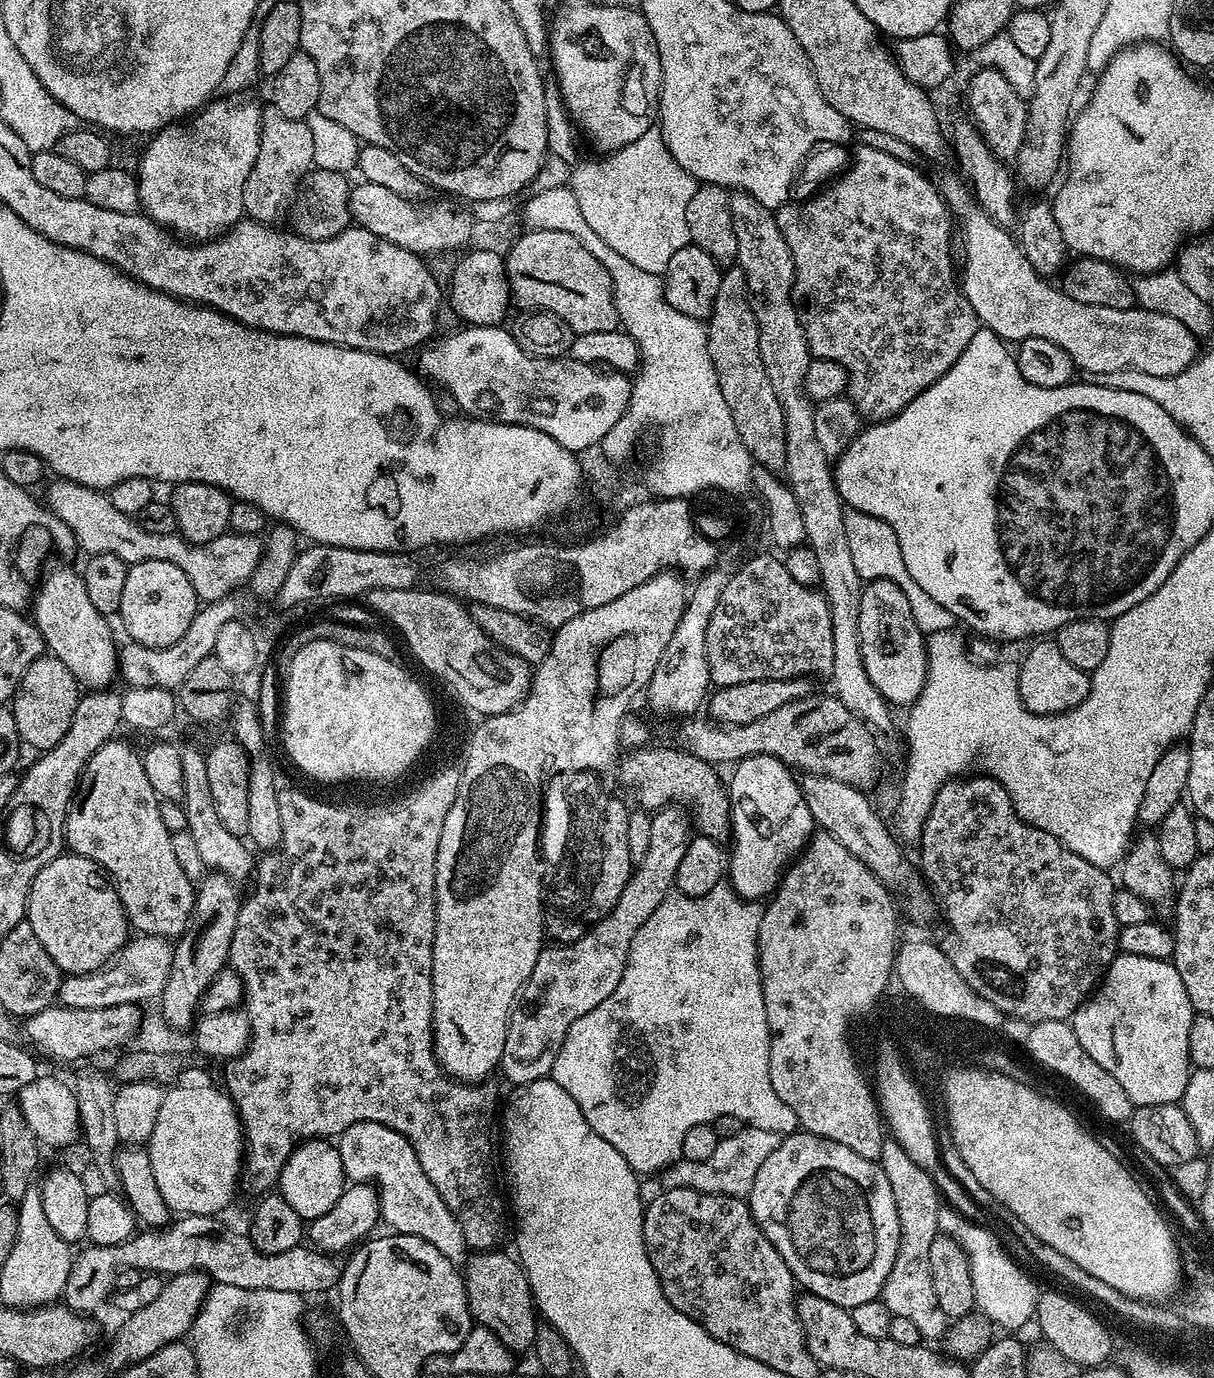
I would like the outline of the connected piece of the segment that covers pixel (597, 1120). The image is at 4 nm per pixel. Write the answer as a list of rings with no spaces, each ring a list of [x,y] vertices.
[[[721,882],[714,890],[710,890],[710,894],[705,896],[669,894],[662,902],[662,906],[658,906],[658,910],[654,910],[654,914],[646,918],[638,934],[634,934],[634,942],[630,942],[628,965],[624,967],[624,973],[614,994],[610,994],[606,1002],[594,1006],[590,1014],[582,1014],[582,1018],[578,1018],[578,1022],[570,1026],[562,1042],[562,1050],[558,1050],[558,1058],[554,1058],[550,1079],[558,1082],[558,1086],[562,1086],[562,1090],[566,1090],[566,1094],[570,1094],[574,1102],[578,1102],[594,1134],[606,1138],[606,1142],[610,1142],[610,1146],[614,1146],[614,1150],[618,1150],[618,1154],[626,1158],[626,1162],[637,1174],[663,1173],[665,1168],[669,1168],[671,1164],[681,1159],[682,1138],[693,1126],[711,1124],[713,1120],[723,1116],[737,1116],[741,1125],[777,1132],[782,1138],[791,1136],[797,1131],[798,1125],[794,1110],[790,1110],[790,1106],[786,1106],[786,1102],[782,1102],[782,1098],[774,1094],[774,1086],[770,1086],[770,1042],[772,1039],[766,1018],[766,1002],[760,985],[760,955],[758,954],[758,930],[761,915],[762,908],[759,903],[742,899],[732,887],[724,882]]]

